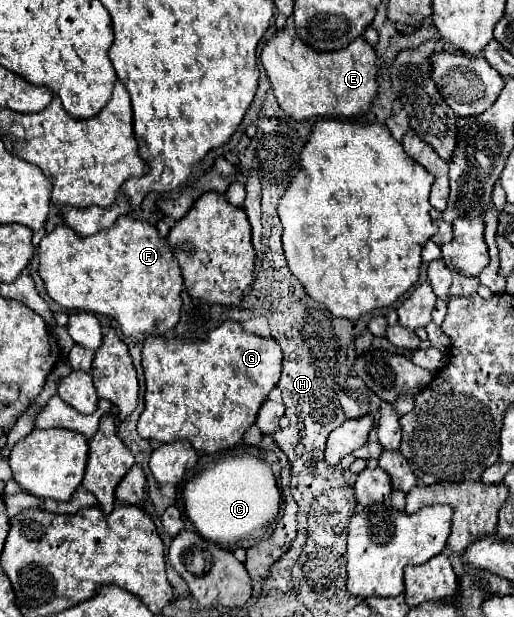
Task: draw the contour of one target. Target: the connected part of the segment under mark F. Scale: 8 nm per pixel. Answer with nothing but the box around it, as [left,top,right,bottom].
[38,215,182,337]

